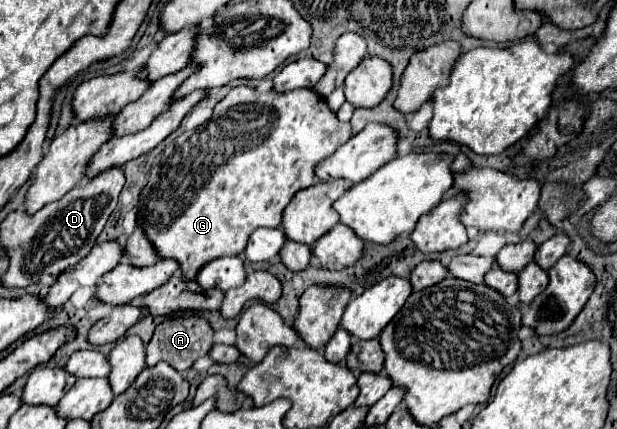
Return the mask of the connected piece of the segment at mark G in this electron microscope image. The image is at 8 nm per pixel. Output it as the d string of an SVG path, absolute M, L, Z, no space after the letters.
M245 85L235 87L235 89L231 89L227 93L227 97L223 101L219 101L215 105L213 115L211 115L211 119L207 123L203 123L197 129L181 133L177 139L173 139L163 149L163 155L161 155L159 163L151 167L149 181L147 181L145 191L143 191L143 203L139 203L137 223L143 229L143 233L147 235L147 239L151 241L157 257L159 259L175 259L179 263L179 275L181 275L181 279L195 281L195 277L201 271L201 267L207 265L209 261L225 257L225 255L241 255L243 249L245 249L245 245L247 245L247 241L249 241L249 235L253 233L253 229L257 229L257 227L277 229L281 225L281 213L289 205L289 201L293 199L293 195L297 191L307 189L309 185L317 183L315 165L321 159L333 155L341 145L345 145L349 141L349 137L351 137L351 125L349 123L341 123L337 119L337 115L327 107L325 99L319 97L317 93L313 93L313 89L295 89L295 91L289 91L289 93L273 93L273 89L271 89L267 93L257 93L255 89L245 87Z

